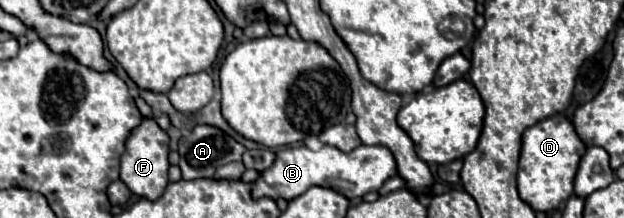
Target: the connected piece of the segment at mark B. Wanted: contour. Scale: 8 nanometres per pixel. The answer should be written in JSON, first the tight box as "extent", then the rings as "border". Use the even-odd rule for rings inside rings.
{"extent":[252,146,396,200],"border":[[[306,146],[282,148],[276,152],[276,160],[270,168],[262,170],[260,176],[252,182],[252,198],[284,198],[292,200],[304,194],[310,186],[324,186],[340,192],[348,200],[360,198],[368,192],[376,192],[384,180],[396,176],[396,162],[390,150],[384,146],[358,146],[352,152],[342,152],[334,146],[322,146],[318,152],[312,152]]]}

